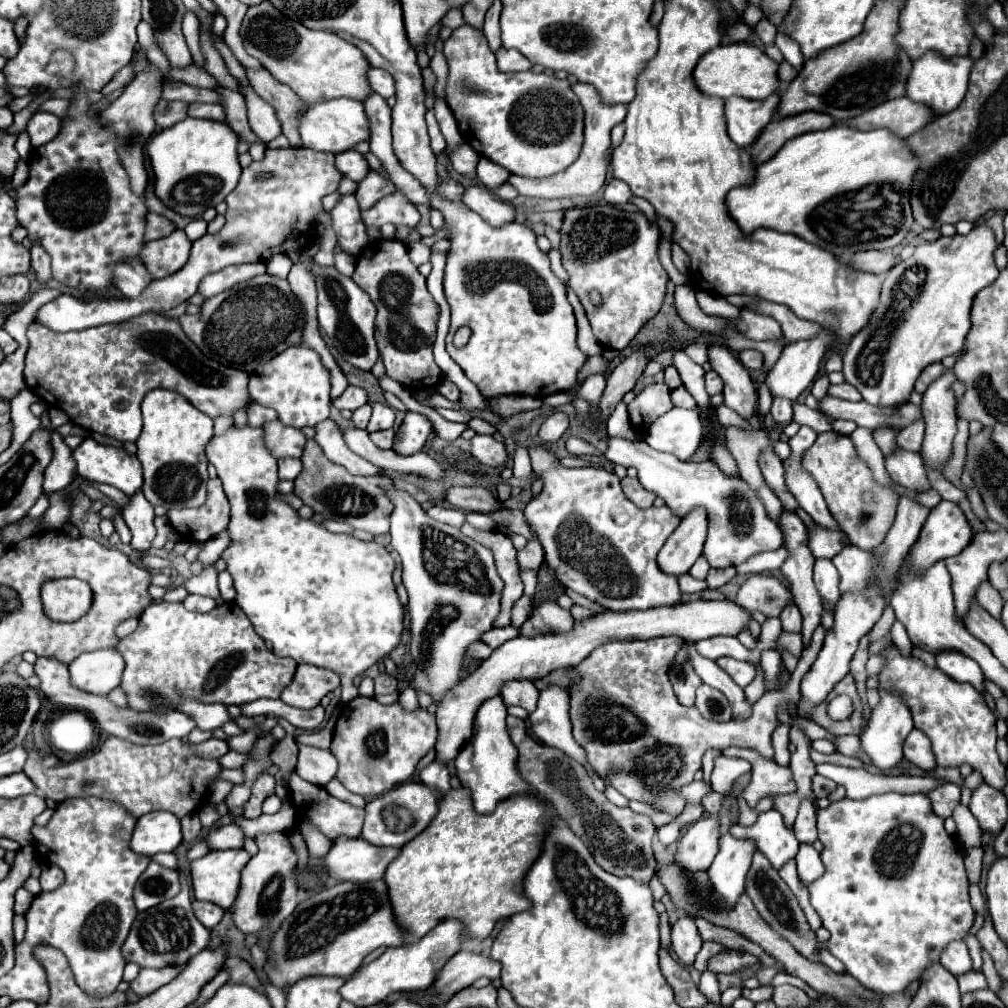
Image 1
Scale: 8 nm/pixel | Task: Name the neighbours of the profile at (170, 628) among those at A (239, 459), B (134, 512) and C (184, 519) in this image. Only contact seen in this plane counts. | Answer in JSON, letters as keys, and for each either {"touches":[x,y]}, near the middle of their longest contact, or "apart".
{"A":{"touches":[261,637]},"B":"apart","C":"apart"}

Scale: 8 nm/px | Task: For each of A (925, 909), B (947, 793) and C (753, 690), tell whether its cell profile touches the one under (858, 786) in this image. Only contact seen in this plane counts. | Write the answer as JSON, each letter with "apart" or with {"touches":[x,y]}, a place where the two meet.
{"A":{"touches":[885,793]},"B":{"touches":[935,789]},"C":"apart"}

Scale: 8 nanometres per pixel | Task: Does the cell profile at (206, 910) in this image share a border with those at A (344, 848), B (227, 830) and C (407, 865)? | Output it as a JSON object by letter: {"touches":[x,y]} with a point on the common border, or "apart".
{"A":"apart","B":"apart","C":"apart"}

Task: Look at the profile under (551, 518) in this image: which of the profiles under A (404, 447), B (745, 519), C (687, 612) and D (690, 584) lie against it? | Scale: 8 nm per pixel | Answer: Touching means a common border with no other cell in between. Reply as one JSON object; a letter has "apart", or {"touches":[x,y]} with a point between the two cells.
{"A":"apart","B":{"touches":[672,511]},"C":{"touches":[643,609]},"D":{"touches":[679,586]}}

